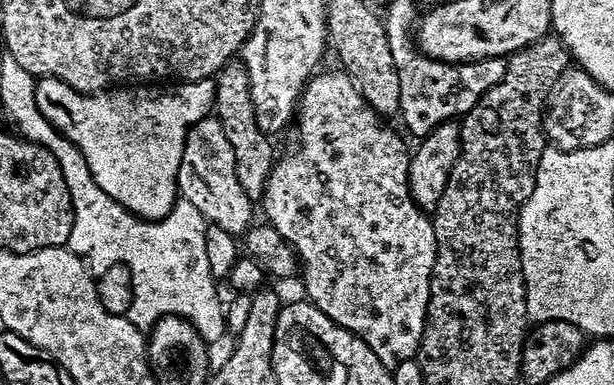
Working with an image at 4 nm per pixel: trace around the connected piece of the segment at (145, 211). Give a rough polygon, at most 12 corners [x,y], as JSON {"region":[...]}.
{"region":[[46,75],[41,115],[94,182],[148,221],[177,203],[214,80],[82,93]]}

